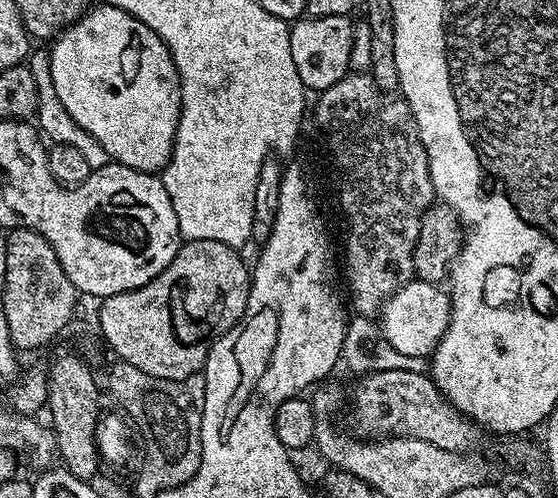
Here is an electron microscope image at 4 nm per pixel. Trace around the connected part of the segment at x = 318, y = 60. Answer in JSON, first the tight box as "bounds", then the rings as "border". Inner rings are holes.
{"bounds":[289,16,354,94],"border":[[[309,16],[292,21],[289,29],[291,59],[303,86],[313,94],[326,92],[335,82],[350,75],[354,21],[349,16]]]}

